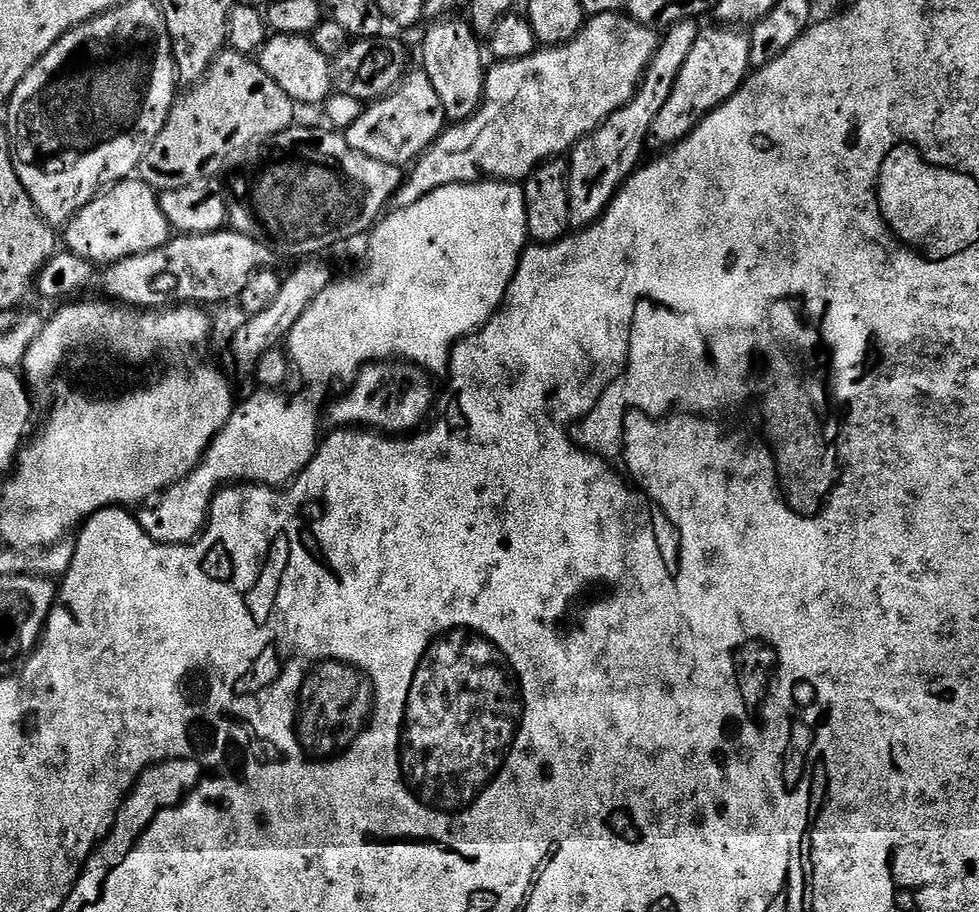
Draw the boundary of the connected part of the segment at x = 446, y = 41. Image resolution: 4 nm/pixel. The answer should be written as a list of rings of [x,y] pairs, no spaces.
[[[440,18],[436,24],[424,36],[424,64],[422,70],[430,78],[438,98],[442,98],[442,110],[445,117],[452,122],[463,122],[476,112],[480,111],[480,103],[484,100],[484,78],[486,75],[486,63],[484,64],[484,52],[480,49],[481,37],[476,35],[471,23],[467,19],[452,20],[456,18]]]

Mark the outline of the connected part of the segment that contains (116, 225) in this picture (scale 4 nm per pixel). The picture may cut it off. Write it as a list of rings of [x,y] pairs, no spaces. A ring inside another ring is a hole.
[[[129,178],[113,184],[111,188],[82,206],[78,214],[68,221],[62,232],[67,251],[92,261],[96,266],[107,266],[122,258],[142,254],[167,244],[170,229],[162,210],[156,189],[145,180]]]

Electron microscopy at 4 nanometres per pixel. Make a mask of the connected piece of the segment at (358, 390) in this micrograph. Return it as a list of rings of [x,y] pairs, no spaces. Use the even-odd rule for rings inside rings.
[[[395,358],[366,364],[356,373],[356,379],[347,389],[348,397],[345,400],[333,399],[327,405],[326,416],[327,419],[329,416],[336,426],[363,426],[384,434],[411,434],[421,427],[420,420],[429,419],[432,383],[433,377],[423,368]]]

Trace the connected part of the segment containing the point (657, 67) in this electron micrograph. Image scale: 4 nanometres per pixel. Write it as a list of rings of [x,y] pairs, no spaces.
[[[685,22],[667,29],[632,100],[610,114],[610,118],[603,120],[572,149],[568,166],[568,189],[573,229],[587,228],[598,219],[608,209],[624,181],[641,163],[644,143],[647,145],[650,140],[650,126],[654,126],[654,118],[658,118],[662,106],[666,106],[666,98],[670,98],[670,90],[674,90],[674,82],[678,82],[678,74],[682,74],[682,66],[686,66],[686,58],[690,50],[694,50],[698,35],[696,26],[695,23]]]

